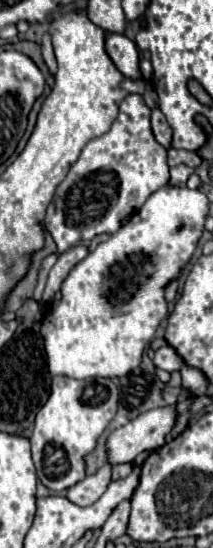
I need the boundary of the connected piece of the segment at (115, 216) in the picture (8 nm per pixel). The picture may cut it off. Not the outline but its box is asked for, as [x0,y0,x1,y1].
[45,94,167,254]

